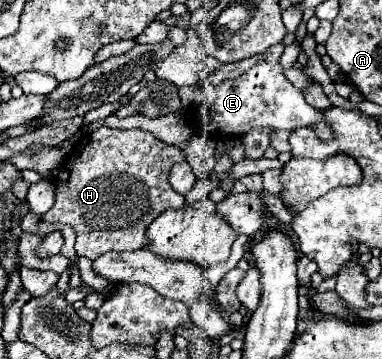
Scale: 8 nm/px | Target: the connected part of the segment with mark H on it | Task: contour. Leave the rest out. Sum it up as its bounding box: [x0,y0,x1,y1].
[42,127,186,261]

